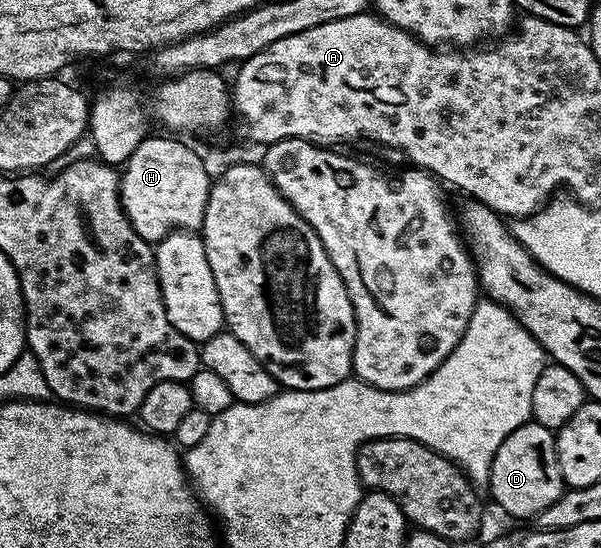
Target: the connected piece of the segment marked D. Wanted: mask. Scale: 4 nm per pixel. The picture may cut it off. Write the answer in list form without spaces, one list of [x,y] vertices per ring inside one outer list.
[[[532,419],[516,427],[516,431],[512,431],[512,435],[500,443],[500,451],[496,451],[496,459],[492,459],[488,492],[494,496],[495,503],[510,517],[534,519],[552,507],[563,491],[555,434],[548,427],[537,425]]]

